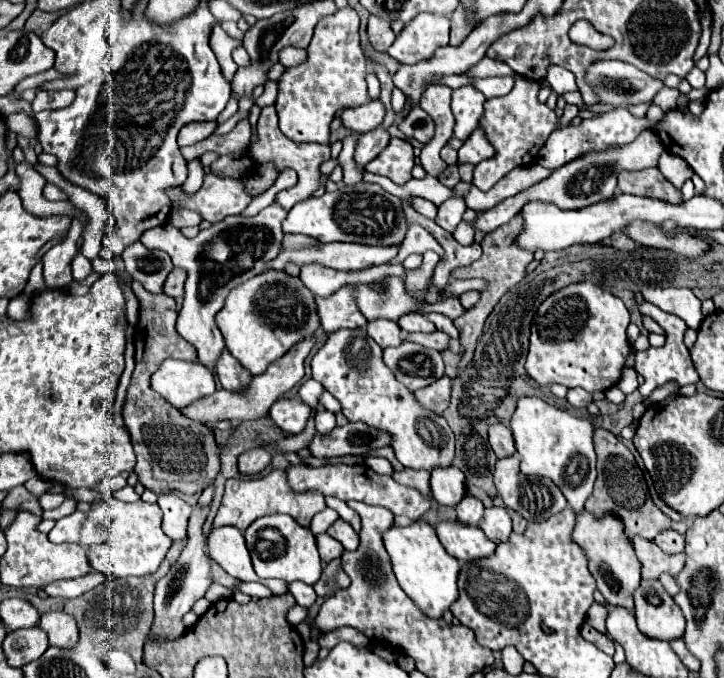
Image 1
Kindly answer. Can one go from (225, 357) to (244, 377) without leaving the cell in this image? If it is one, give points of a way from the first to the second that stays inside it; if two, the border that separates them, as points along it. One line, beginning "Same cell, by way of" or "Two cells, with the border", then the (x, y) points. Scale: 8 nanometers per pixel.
Same cell, by way of (236, 366)

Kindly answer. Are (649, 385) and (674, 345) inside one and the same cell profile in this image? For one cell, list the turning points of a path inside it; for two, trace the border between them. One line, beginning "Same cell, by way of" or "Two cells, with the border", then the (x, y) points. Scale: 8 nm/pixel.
Same cell, by way of (651, 367)

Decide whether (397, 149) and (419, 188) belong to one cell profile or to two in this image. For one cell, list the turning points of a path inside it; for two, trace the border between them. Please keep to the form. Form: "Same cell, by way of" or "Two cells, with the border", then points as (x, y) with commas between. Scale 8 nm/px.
Two cells, with the border (363, 168), (372, 174), (388, 177), (398, 186), (403, 186), (413, 179)

